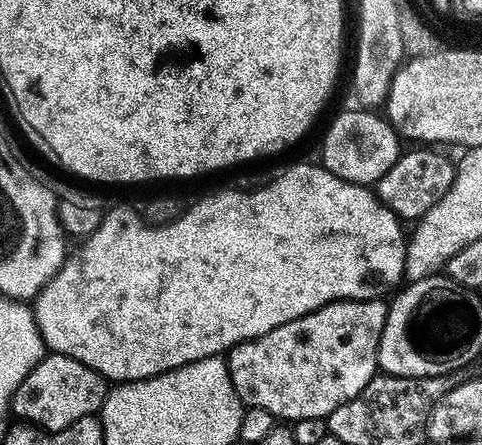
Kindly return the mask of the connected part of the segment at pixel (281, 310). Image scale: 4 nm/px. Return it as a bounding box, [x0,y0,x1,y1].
[31,162,407,382]

